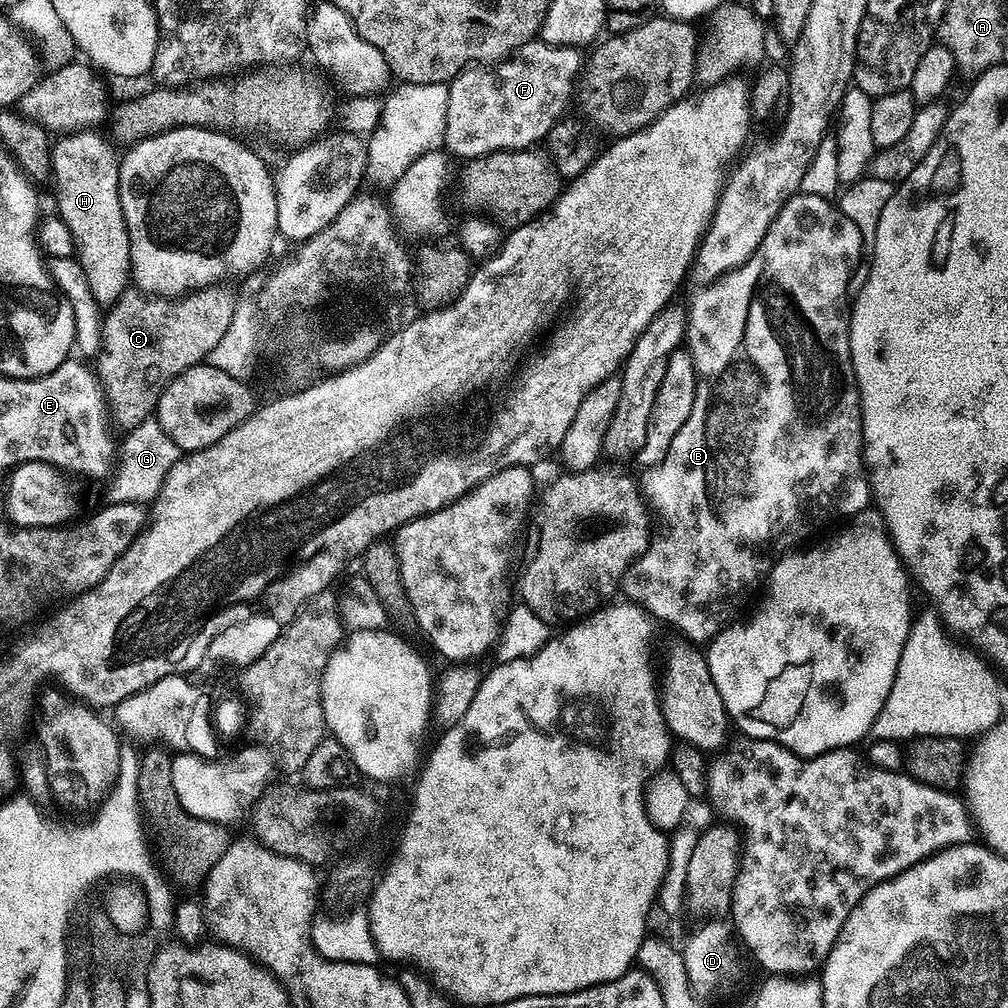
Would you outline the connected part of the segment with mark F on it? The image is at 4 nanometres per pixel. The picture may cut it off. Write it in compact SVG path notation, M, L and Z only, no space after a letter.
M537 38L512 53L507 60L491 66L472 66L459 72L448 87L446 106L446 128L443 147L453 157L461 161L477 160L479 156L489 156L491 152L510 152L521 148L532 148L547 137L548 132L569 110L568 99L576 88L576 79L582 76L580 48L567 48L545 44Z

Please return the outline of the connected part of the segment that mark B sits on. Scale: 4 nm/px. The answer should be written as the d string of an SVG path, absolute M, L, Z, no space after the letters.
M799 191L796 195L787 200L778 210L774 222L770 222L770 226L766 230L766 234L762 238L758 250L754 250L752 257L750 257L741 268L736 268L732 272L725 272L723 276L717 278L712 284L703 285L703 287L697 291L700 293L693 298L692 304L689 303L687 305L688 334L686 337L686 344L691 351L694 370L696 371L694 406L690 410L690 418L686 418L682 430L678 430L678 434L674 434L674 442L670 442L670 450L666 450L666 458L662 458L660 464L645 467L643 469L644 477L642 475L639 477L638 483L643 491L644 498L647 500L649 509L651 509L655 519L658 521L658 531L653 535L648 549L642 553L639 560L634 561L628 568L622 581L622 592L628 595L625 597L627 597L631 603L639 604L641 608L647 609L647 611L651 613L653 619L658 621L661 625L669 624L670 627L677 628L677 630L688 639L686 641L691 642L693 645L707 645L726 627L729 621L737 615L735 612L743 606L744 599L746 599L759 584L761 587L761 585L765 583L768 573L771 572L772 567L774 567L776 561L779 560L781 556L785 555L789 550L795 549L797 546L808 542L803 542L803 540L810 539L819 528L824 528L827 524L834 523L835 520L842 519L841 521L843 521L845 518L857 516L863 508L869 507L870 501L872 500L872 485L868 482L868 473L864 467L864 425L860 417L860 391L856 385L856 375L854 374L852 355L850 354L850 334L848 333L848 318L850 315L850 292L848 296L848 287L852 284L852 271L855 270L856 263L860 260L860 250L862 251L864 247L865 245L860 236L858 227L855 226L850 218L846 218L846 216L840 212L839 207L837 207L829 197L815 196L814 194L806 194L805 192Z

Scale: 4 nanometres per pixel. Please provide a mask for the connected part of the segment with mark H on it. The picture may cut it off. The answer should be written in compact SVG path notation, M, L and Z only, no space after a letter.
M83 130L61 135L57 139L60 141L51 145L47 161L56 195L55 211L74 234L76 256L82 270L86 270L90 292L100 305L111 306L129 287L132 259L120 201L120 156L112 149L113 141L98 132Z

